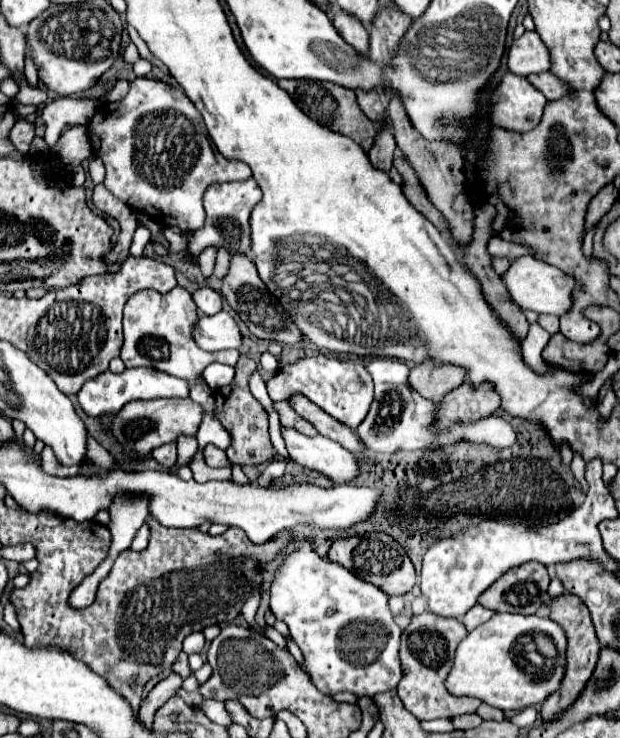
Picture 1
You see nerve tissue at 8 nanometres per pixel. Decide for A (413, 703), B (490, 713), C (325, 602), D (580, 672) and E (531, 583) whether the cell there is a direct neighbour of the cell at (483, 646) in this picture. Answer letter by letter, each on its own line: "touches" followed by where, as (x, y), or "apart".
A: touches (450, 670)
B: touches (494, 707)
C: apart
D: touches (566, 657)
E: touches (515, 612)

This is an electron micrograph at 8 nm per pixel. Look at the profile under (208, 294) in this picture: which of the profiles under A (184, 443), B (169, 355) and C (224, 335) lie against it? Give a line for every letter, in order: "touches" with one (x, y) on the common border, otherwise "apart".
A: apart
B: touches (194, 301)
C: touches (213, 313)

